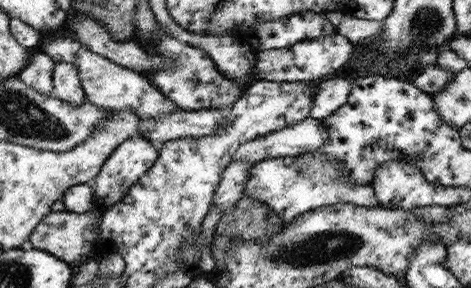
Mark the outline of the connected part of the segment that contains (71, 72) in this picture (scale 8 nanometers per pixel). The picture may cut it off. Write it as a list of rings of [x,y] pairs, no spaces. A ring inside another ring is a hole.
[[[57,62],[57,69],[53,71],[53,98],[61,99],[72,105],[86,102],[86,94],[82,89],[76,68],[66,62]]]

